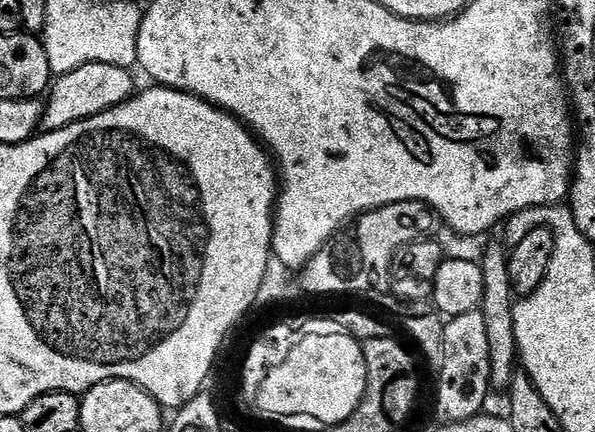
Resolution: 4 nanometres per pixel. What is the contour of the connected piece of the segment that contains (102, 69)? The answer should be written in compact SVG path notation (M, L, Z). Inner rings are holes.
M90 60L82 64L82 68L74 68L74 72L59 75L47 91L40 130L44 132L61 130L75 122L98 116L124 102L127 98L132 97L137 89L132 73L133 71L126 66L102 64Z

